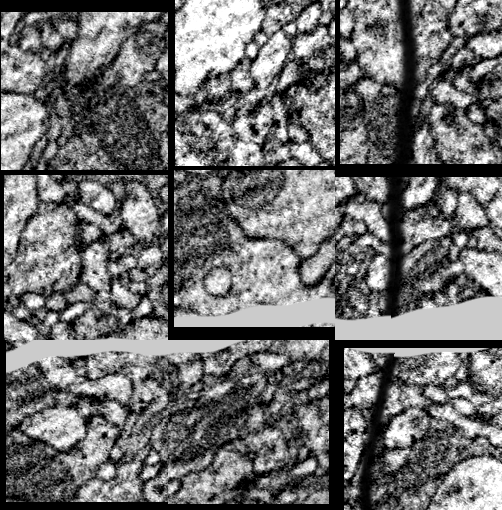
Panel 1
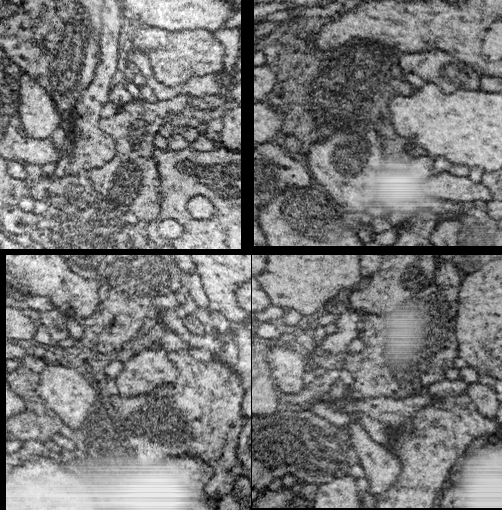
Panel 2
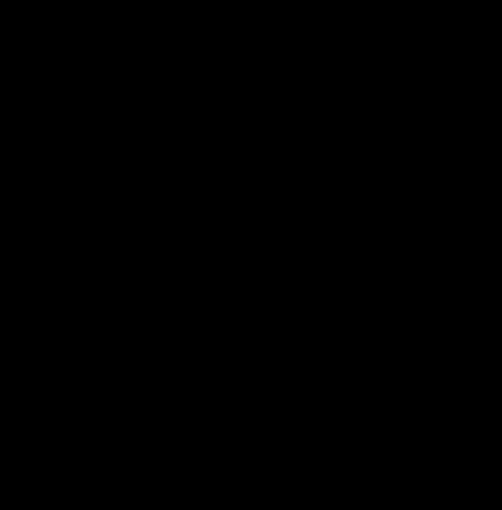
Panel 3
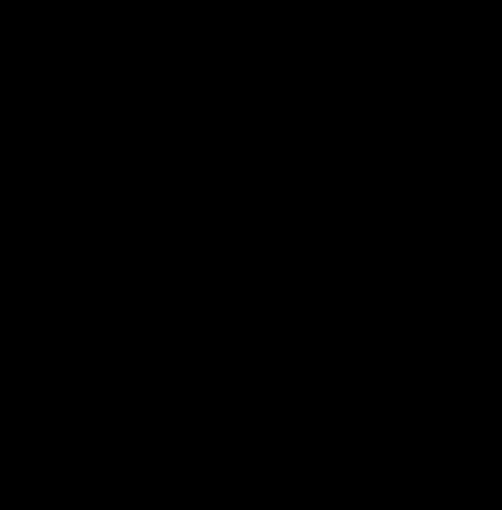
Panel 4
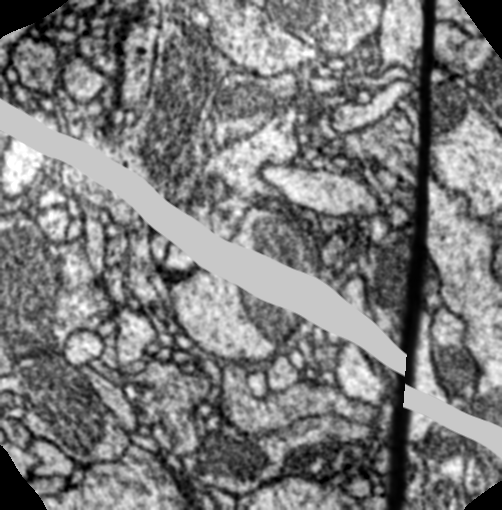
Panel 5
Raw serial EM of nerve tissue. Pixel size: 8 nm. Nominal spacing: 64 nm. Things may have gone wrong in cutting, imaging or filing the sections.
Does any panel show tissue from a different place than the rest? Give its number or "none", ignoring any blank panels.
none

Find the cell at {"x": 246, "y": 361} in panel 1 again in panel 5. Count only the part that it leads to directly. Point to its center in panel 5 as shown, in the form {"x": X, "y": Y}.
{"x": 159, "y": 247}

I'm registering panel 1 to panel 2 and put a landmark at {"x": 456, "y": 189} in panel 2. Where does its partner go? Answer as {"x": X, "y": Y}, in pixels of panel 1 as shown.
{"x": 269, "y": 61}

